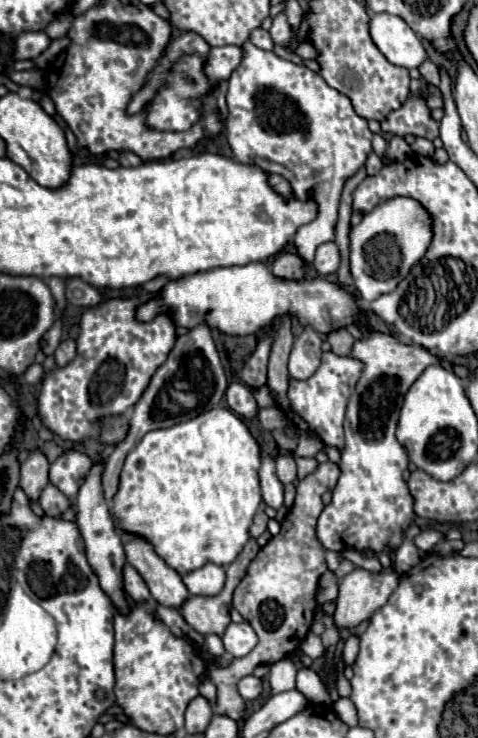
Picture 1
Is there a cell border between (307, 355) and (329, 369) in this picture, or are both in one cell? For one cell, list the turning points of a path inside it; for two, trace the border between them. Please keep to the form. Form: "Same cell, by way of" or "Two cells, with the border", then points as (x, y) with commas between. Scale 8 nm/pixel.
Two cells, with the border (290, 376), (298, 380), (309, 379), (319, 368), (322, 354), (324, 353)

